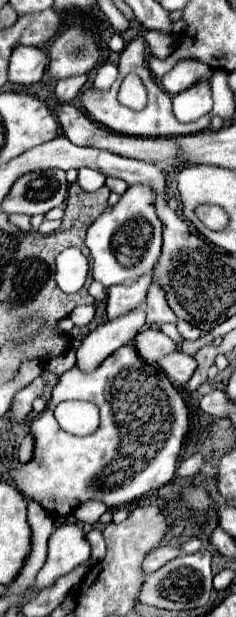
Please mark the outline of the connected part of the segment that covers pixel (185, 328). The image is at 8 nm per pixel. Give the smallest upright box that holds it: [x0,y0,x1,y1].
[176,321,202,341]

